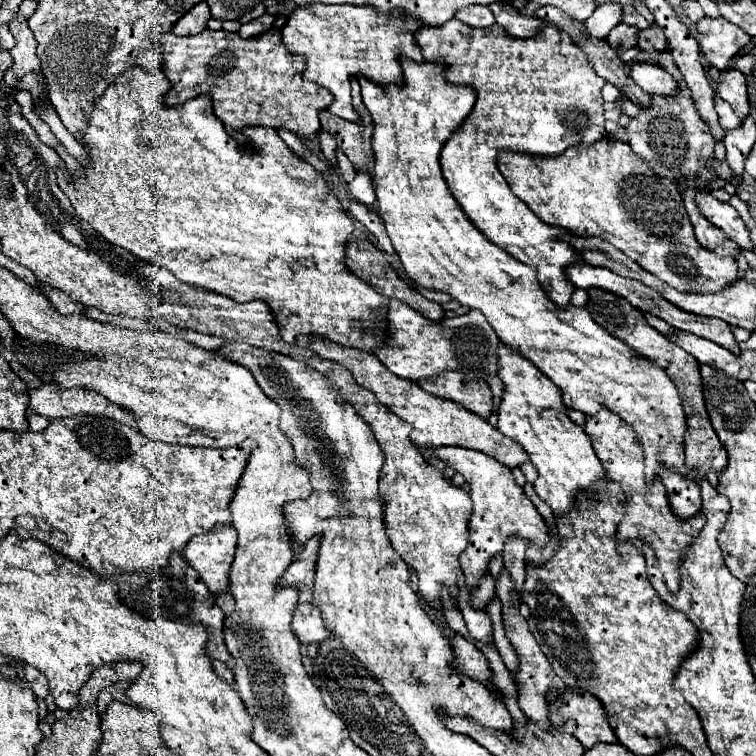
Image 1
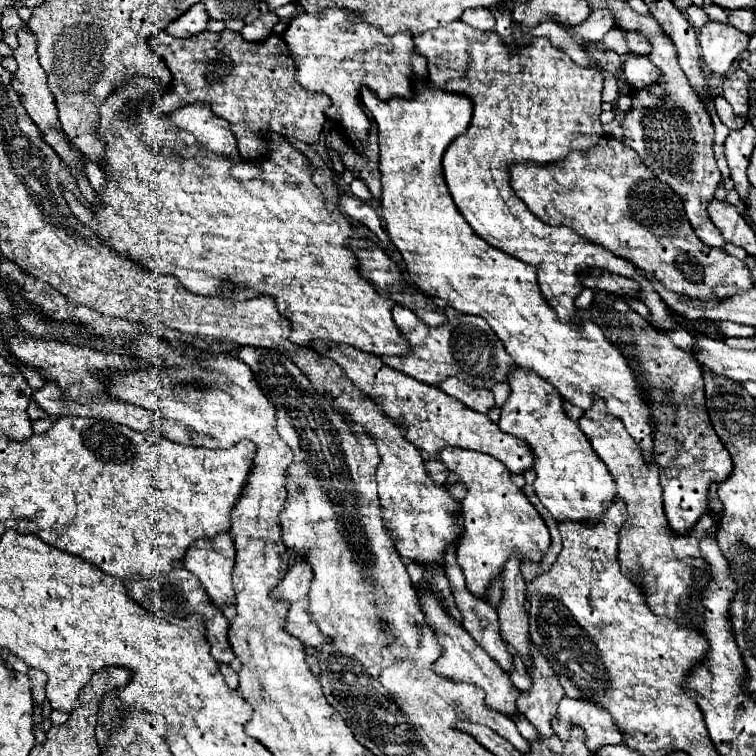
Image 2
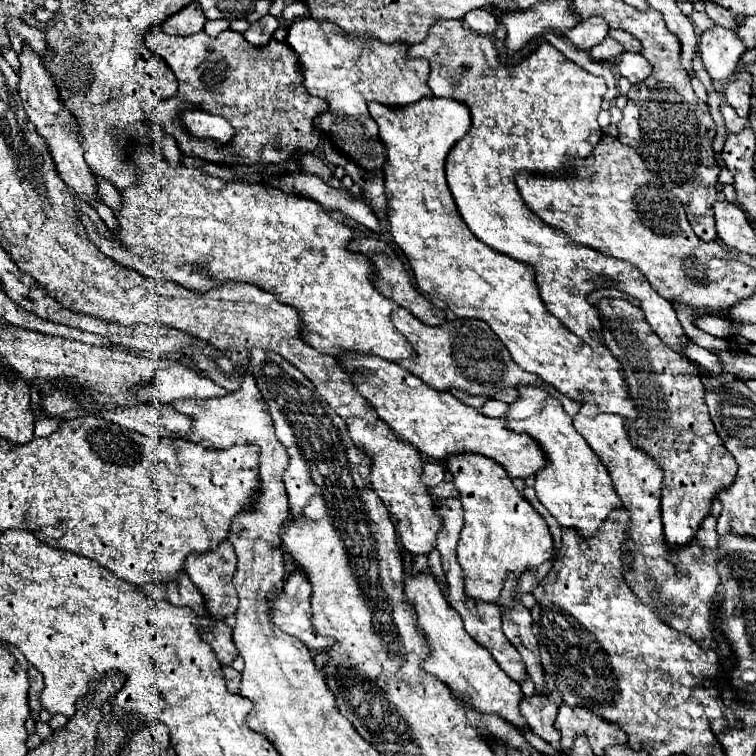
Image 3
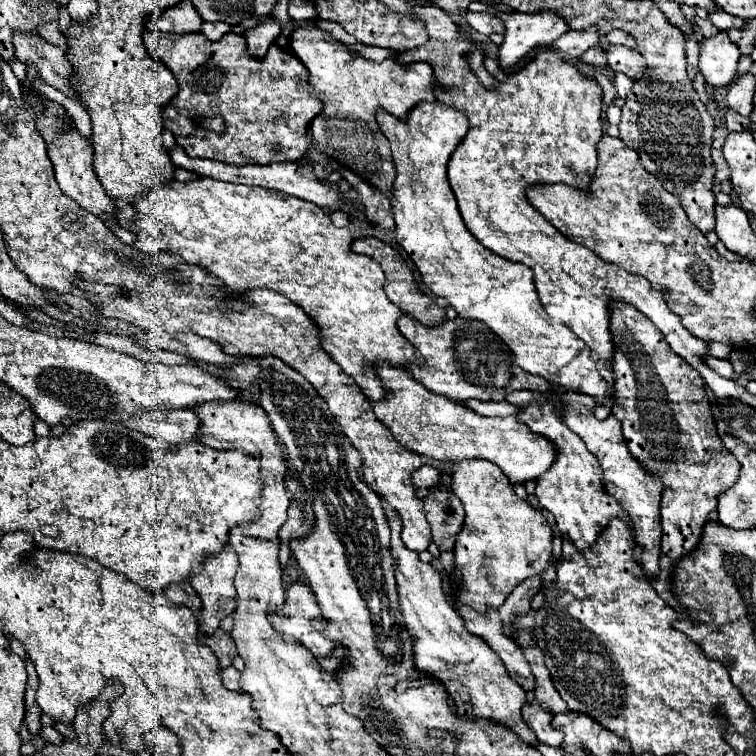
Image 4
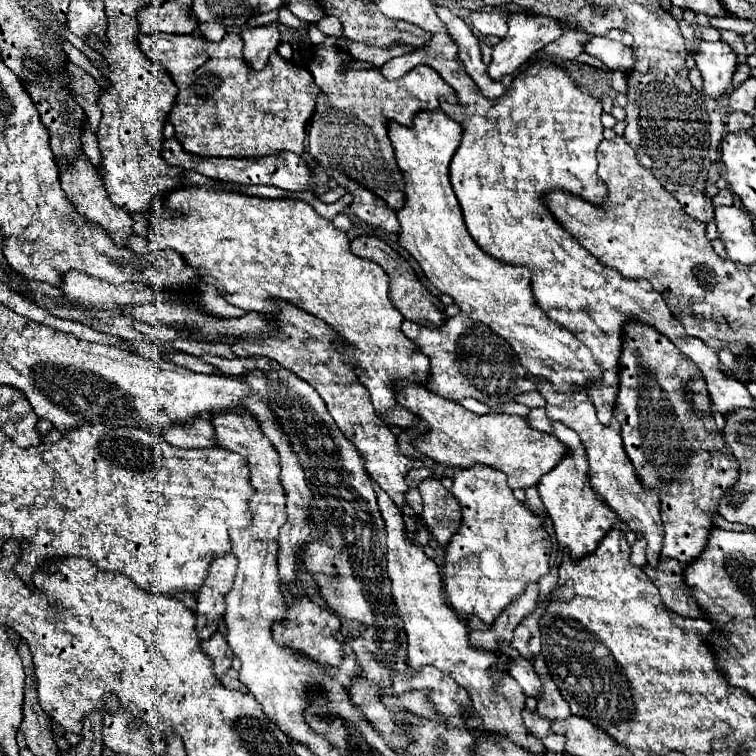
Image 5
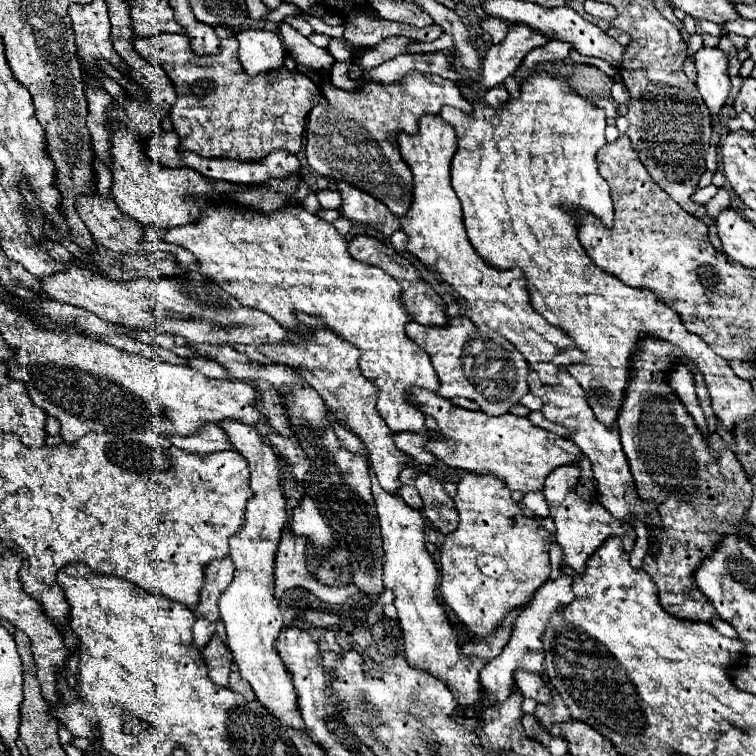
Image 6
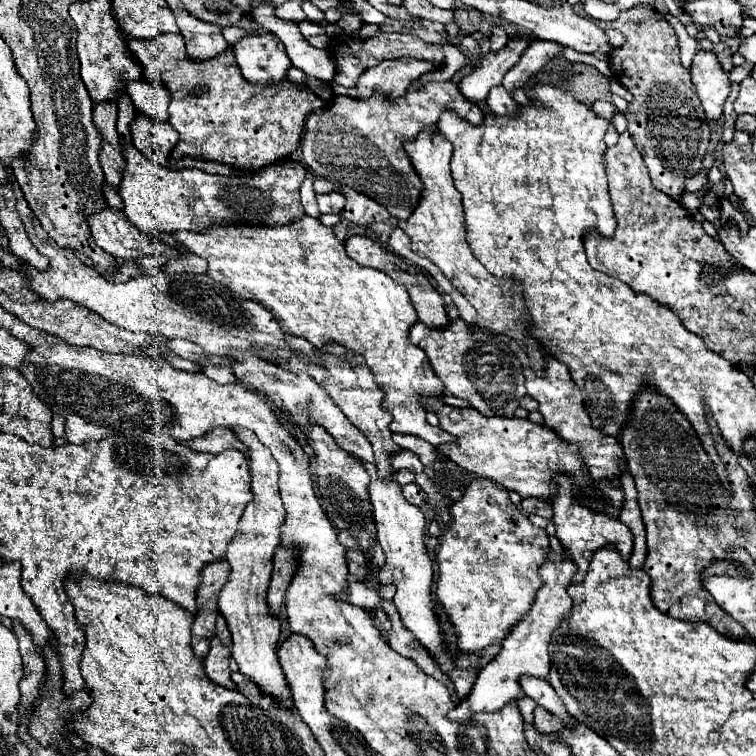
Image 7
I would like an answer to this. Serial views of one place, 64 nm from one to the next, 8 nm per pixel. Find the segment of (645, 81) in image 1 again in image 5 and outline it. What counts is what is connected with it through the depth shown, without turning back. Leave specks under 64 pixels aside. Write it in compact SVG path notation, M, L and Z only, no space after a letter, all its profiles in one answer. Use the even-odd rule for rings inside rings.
M594 36L588 46L584 46L584 52L600 58L610 70L622 70L622 72L632 72L634 70L634 50L624 46L622 42L614 42L610 38Z

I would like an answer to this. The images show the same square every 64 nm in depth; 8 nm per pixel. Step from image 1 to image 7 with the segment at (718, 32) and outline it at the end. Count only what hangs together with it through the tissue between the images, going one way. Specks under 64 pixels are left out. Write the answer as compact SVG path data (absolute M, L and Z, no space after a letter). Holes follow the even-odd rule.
M712 50L696 52L692 62L692 82L702 100L708 120L718 120L722 116L724 100L730 94L730 80Z

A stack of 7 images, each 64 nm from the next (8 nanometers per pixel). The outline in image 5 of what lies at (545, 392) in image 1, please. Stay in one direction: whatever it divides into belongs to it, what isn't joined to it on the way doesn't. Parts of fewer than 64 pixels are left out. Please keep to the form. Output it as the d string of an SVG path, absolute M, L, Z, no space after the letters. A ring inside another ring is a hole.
M532 408L526 414L526 422L530 424L530 428L534 430L542 430L546 434L552 434L554 438L558 438L562 444L566 444L566 456L548 472L540 478L538 482L538 494L542 498L544 508L548 510L552 522L554 522L554 530L556 530L556 540L560 544L560 550L568 550L572 558L582 558L590 552L594 552L594 548L598 546L600 538L604 538L604 534L612 528L612 526L620 526L626 532L628 544L636 542L636 534L632 534L632 530L624 528L624 524L620 524L616 512L612 512L612 508L602 502L602 498L596 494L596 490L590 486L590 464L588 464L588 456L586 450L580 442L580 438L574 434L574 430L570 430L568 426L550 420L546 416L544 408Z

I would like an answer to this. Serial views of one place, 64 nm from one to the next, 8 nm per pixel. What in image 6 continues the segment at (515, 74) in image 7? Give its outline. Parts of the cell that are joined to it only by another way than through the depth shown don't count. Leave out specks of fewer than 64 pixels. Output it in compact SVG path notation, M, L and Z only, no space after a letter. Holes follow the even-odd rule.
M550 40L546 46L540 46L540 48L532 50L532 52L524 58L522 66L516 70L516 76L522 76L526 68L534 68L534 66L538 66L538 64L542 64L542 62L568 58L568 54L570 54L572 50L574 50L574 48L572 48L572 44L568 44L568 42L562 42L562 40Z

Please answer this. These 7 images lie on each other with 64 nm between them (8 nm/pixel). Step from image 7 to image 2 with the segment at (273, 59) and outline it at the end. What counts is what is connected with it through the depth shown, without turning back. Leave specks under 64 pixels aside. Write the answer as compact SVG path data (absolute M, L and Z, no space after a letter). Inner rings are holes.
M268 12L268 14L262 14L260 18L256 18L254 22L246 24L240 34L244 40L248 42L260 42L264 38L268 38L272 34L272 26L278 22L278 16L274 12Z

